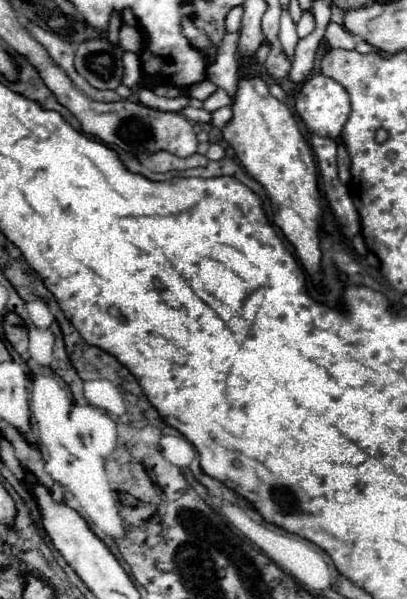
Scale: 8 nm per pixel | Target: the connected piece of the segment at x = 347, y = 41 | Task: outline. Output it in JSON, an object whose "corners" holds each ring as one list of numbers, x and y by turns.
{"corners":[[329,23,325,29,325,41,329,41,331,47,341,47,341,49,355,49,357,39,337,23]]}

